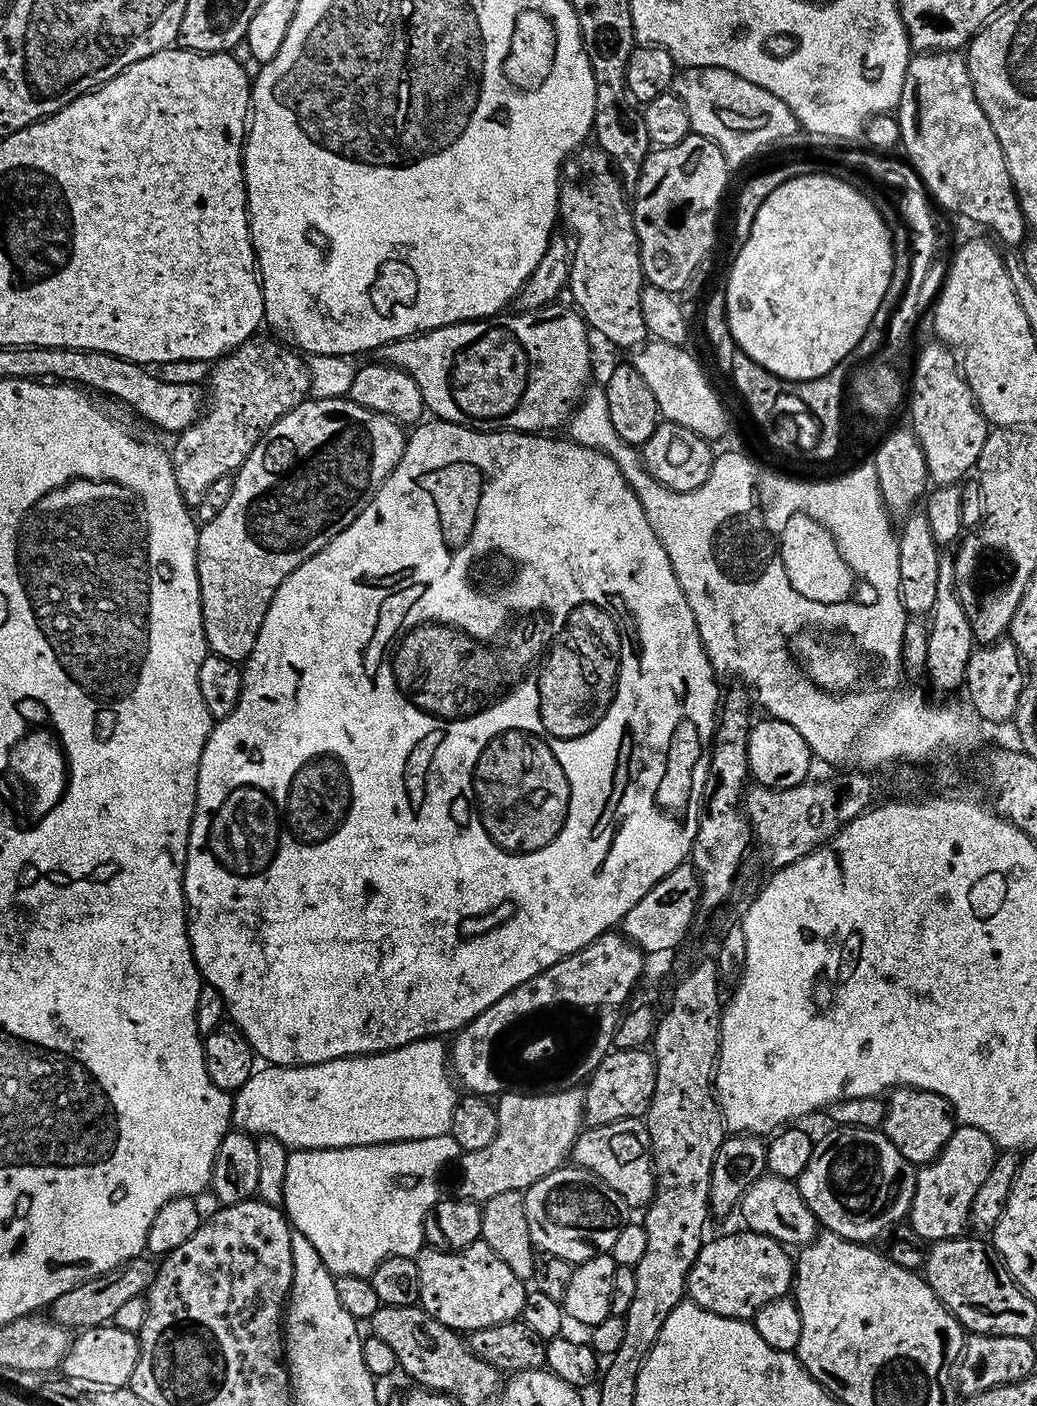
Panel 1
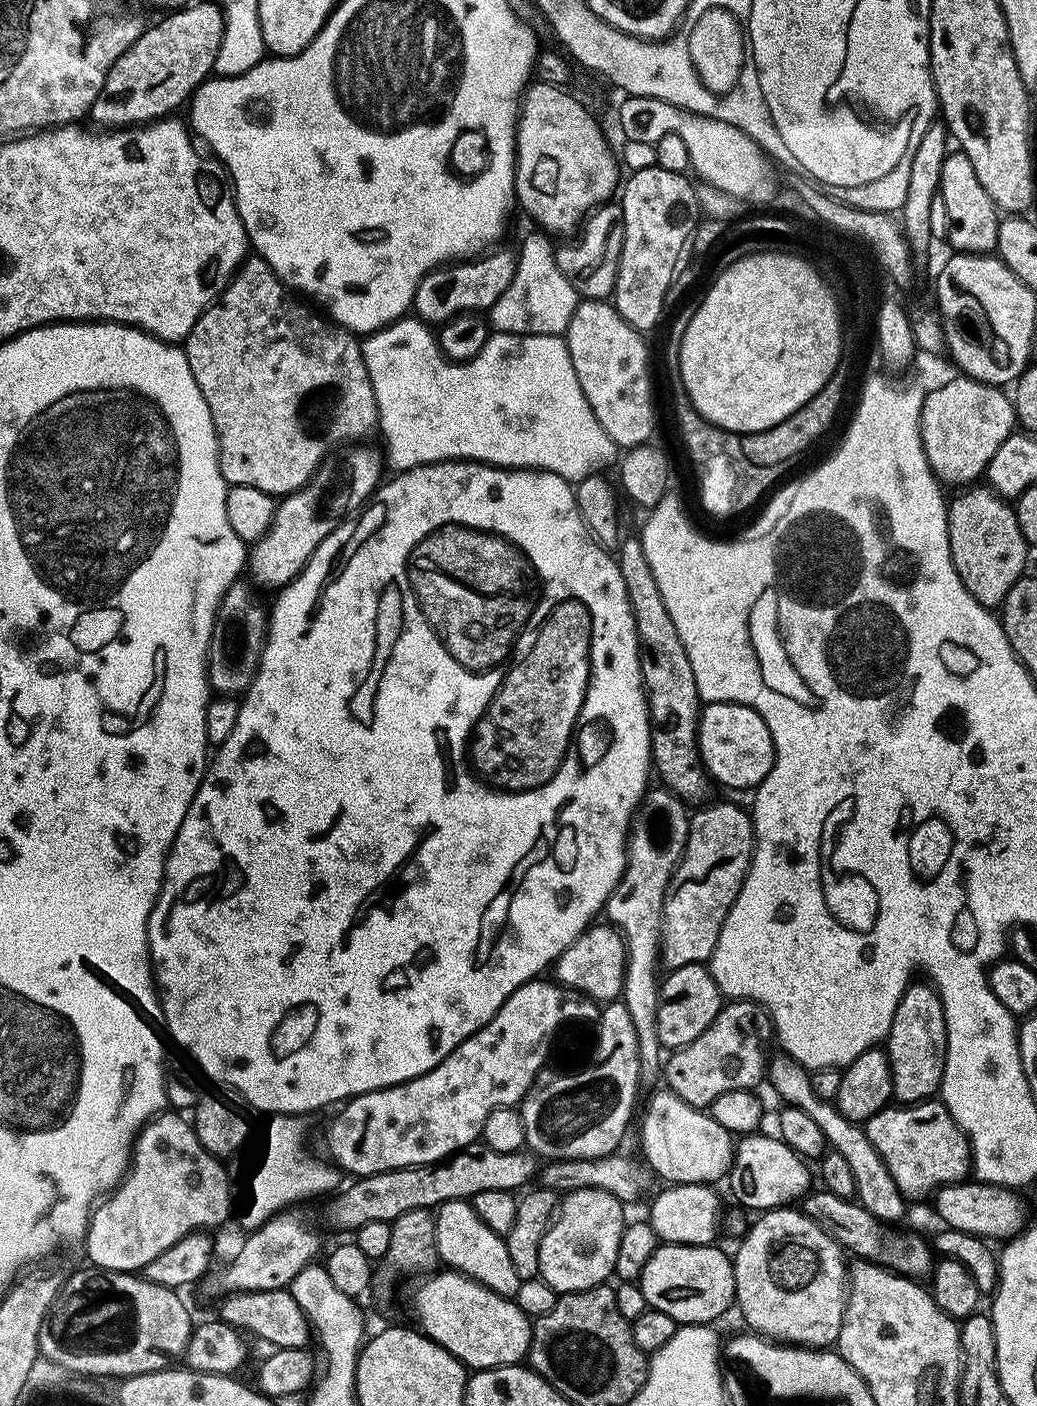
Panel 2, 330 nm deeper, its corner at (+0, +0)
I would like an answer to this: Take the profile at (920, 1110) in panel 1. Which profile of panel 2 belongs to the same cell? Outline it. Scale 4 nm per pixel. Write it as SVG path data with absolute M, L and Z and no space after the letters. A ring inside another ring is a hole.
M913 983L906 990L902 1002L888 1029L886 1051L892 1064L892 1090L895 1099L904 1106L915 1106L931 1101L941 1091L948 1057L948 1027L946 1010L940 993L931 983Z

